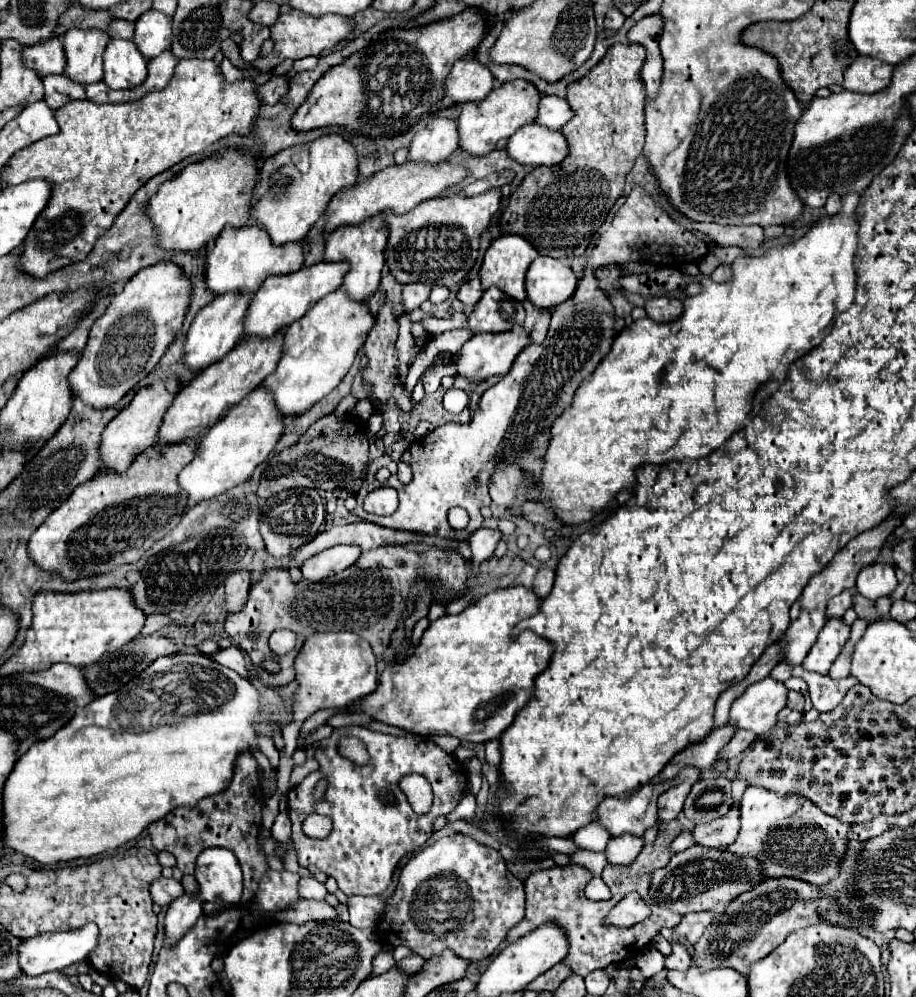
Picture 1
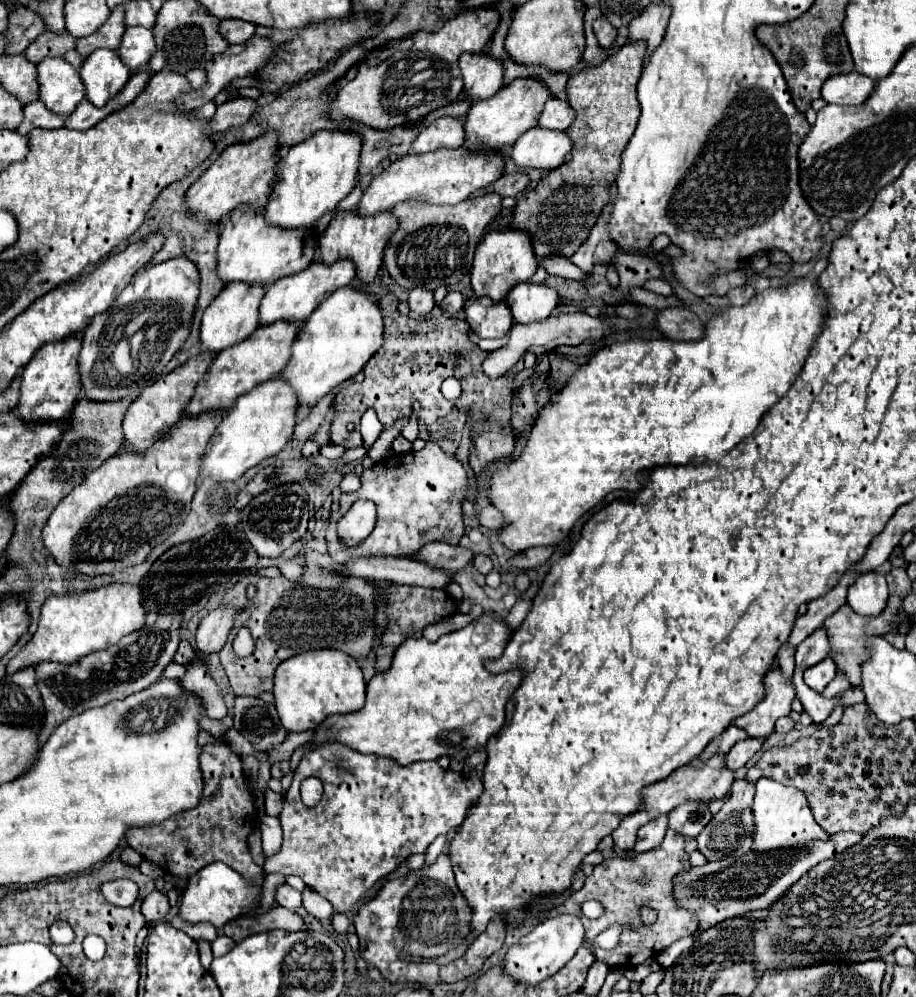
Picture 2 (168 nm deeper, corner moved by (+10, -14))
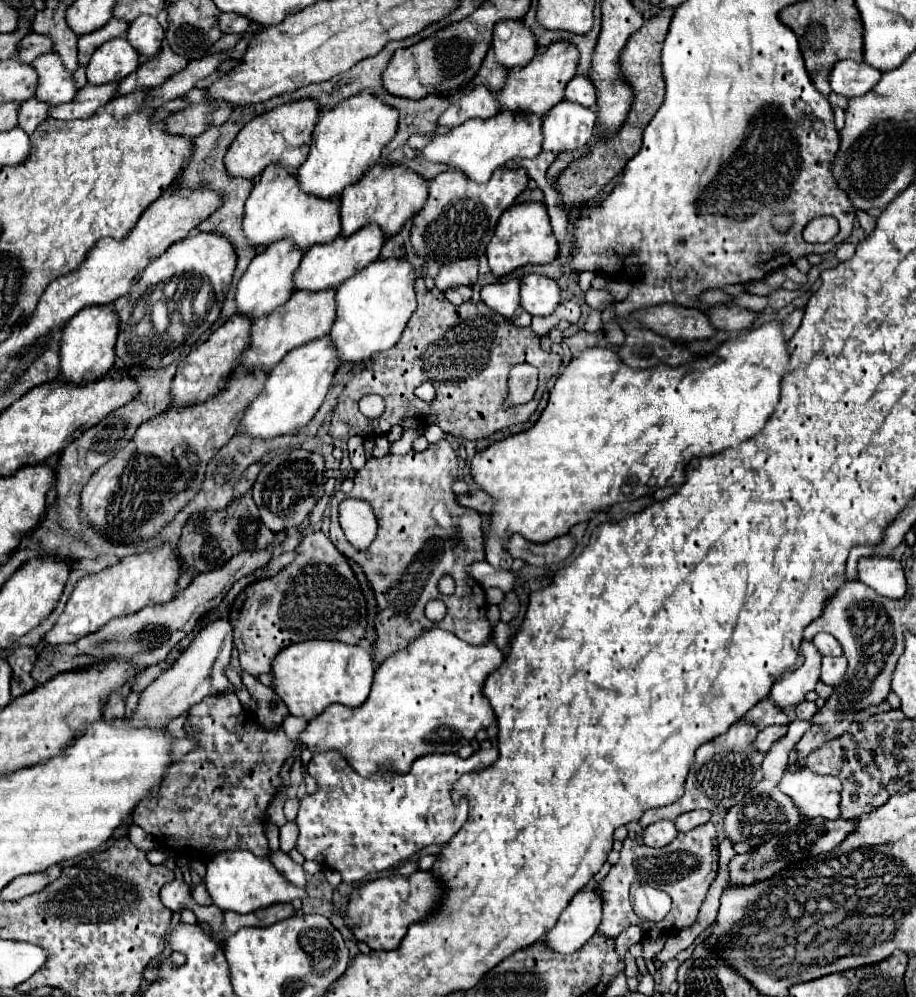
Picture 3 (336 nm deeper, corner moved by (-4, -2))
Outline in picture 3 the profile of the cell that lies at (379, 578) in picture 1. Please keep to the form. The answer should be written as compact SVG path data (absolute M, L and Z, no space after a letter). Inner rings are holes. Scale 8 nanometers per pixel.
M310 533L302 539L302 543L296 547L294 561L280 571L276 577L258 581L254 585L248 585L232 603L230 607L230 625L234 629L234 645L240 653L240 665L250 675L260 675L270 671L270 661L274 655L278 655L284 647L308 639L336 639L342 643L356 645L366 629L368 629L368 617L366 617L366 601L360 591L360 585L346 561L346 557L330 543L330 539L322 533Z

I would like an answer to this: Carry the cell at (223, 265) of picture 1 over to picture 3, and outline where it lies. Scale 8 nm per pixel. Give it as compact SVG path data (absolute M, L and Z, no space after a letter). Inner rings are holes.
M270 165L262 171L260 179L256 181L248 201L246 201L246 215L244 215L244 233L256 247L268 247L270 243L288 237L300 247L308 251L316 243L330 243L340 235L340 197L320 199L316 195L304 193L298 187L296 175L290 175L284 167Z

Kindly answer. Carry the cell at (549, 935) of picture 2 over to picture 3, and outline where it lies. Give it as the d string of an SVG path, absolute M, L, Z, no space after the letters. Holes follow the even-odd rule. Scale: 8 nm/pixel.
M582 889L572 897L570 905L560 915L556 927L548 931L546 943L562 955L574 953L596 933L600 921L602 921L600 895L594 889L590 891Z

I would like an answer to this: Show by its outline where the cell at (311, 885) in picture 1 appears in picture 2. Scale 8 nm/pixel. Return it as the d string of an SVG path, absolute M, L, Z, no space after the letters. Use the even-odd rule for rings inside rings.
M284 883L276 891L276 903L290 909L290 911L296 911L302 907L302 893L292 889L288 883Z

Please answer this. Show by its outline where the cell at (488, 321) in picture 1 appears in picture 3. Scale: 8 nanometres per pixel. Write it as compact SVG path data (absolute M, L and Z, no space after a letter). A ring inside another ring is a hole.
M510 279L506 283L492 283L482 287L482 301L494 309L496 313L512 319L520 309L520 295L518 295L518 279Z

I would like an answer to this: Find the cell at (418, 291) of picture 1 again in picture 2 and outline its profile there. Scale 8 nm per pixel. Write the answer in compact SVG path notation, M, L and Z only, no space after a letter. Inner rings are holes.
M416 287L416 291L410 291L408 293L408 307L410 307L410 313L412 315L428 315L434 307L434 297L432 297L432 291L428 289L422 289L422 287Z

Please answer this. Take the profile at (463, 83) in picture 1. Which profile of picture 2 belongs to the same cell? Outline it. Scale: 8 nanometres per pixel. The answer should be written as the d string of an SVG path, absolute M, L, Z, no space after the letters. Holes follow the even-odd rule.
M464 53L458 61L462 79L464 79L464 97L466 99L488 99L502 87L502 63L480 53Z

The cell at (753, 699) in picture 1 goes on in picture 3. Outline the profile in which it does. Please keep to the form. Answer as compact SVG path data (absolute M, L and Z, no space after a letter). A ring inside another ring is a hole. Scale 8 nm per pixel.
M802 641L802 653L806 657L804 665L796 671L788 671L780 675L770 691L770 699L778 703L778 707L786 709L788 705L798 705L804 701L808 691L814 691L814 685L820 679L820 661L822 655L814 647L812 641Z

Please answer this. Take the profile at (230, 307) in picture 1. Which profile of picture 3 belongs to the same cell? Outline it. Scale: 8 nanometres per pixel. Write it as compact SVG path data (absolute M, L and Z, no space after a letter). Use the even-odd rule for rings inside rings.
M280 239L278 243L272 243L270 247L266 247L264 251L260 251L252 263L248 265L246 273L242 275L238 289L236 289L236 305L238 311L236 313L244 313L250 315L254 319L268 315L272 309L284 305L294 289L294 271L298 269L300 261L304 257L304 251L298 249L294 243L290 243L290 239Z

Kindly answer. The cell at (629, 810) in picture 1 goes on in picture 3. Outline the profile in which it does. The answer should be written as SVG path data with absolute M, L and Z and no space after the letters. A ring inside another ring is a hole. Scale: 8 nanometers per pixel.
M740 719L738 723L730 727L728 733L698 747L694 763L690 765L690 771L686 777L684 797L680 797L672 805L666 805L660 809L648 809L640 817L640 825L648 827L662 819L676 821L678 815L694 811L694 809L708 809L710 813L722 813L734 807L736 803L740 803L746 797L746 793L750 793L750 789L754 789L762 781L762 761L766 755L760 753L754 745L758 731L760 729L754 723L750 723L748 719Z

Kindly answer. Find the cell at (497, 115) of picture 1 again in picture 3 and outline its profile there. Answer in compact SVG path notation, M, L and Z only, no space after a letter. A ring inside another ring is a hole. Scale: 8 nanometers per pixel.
M556 41L548 45L546 49L538 51L536 57L528 65L510 69L506 85L502 93L498 95L502 111L526 111L526 113L536 113L544 117L556 103L564 99L566 83L576 75L578 59L580 59L580 53L572 43Z

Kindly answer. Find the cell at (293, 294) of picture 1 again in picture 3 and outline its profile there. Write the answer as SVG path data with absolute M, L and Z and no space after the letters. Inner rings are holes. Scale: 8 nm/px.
M366 225L350 237L340 235L338 239L334 239L330 243L310 247L294 275L296 289L310 289L310 291L322 291L328 287L336 289L342 281L346 281L348 277L352 277L354 273L358 273L360 269L364 269L366 265L376 261L384 241L386 241L386 237L378 225Z

